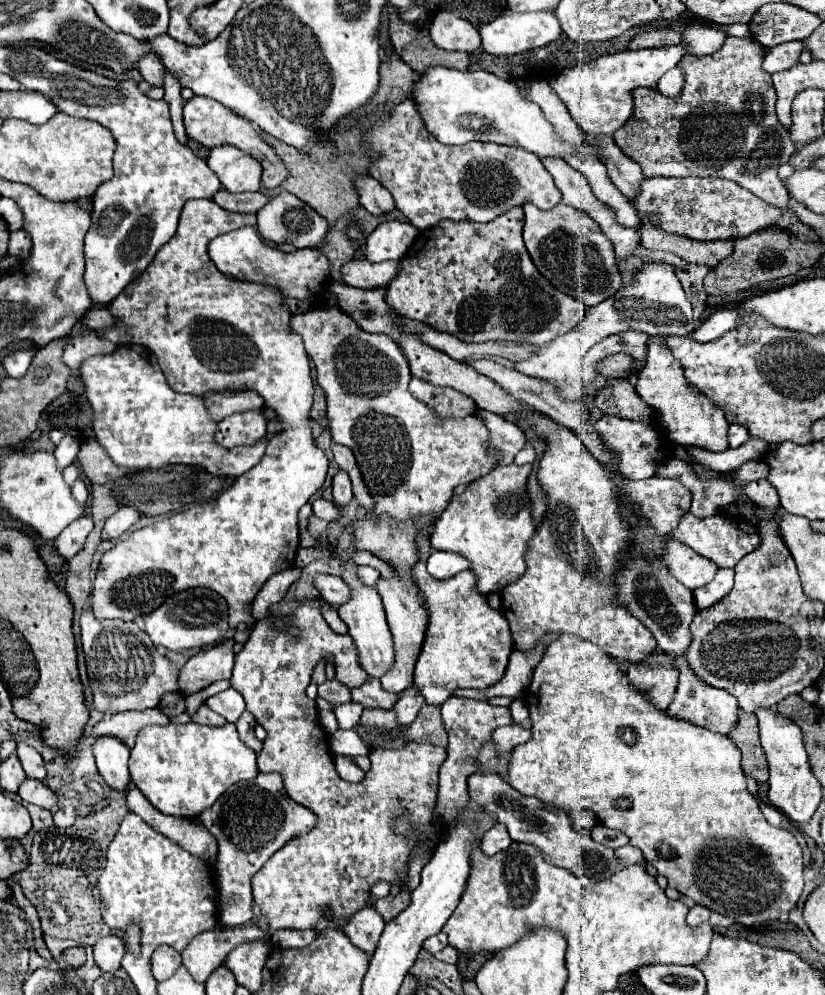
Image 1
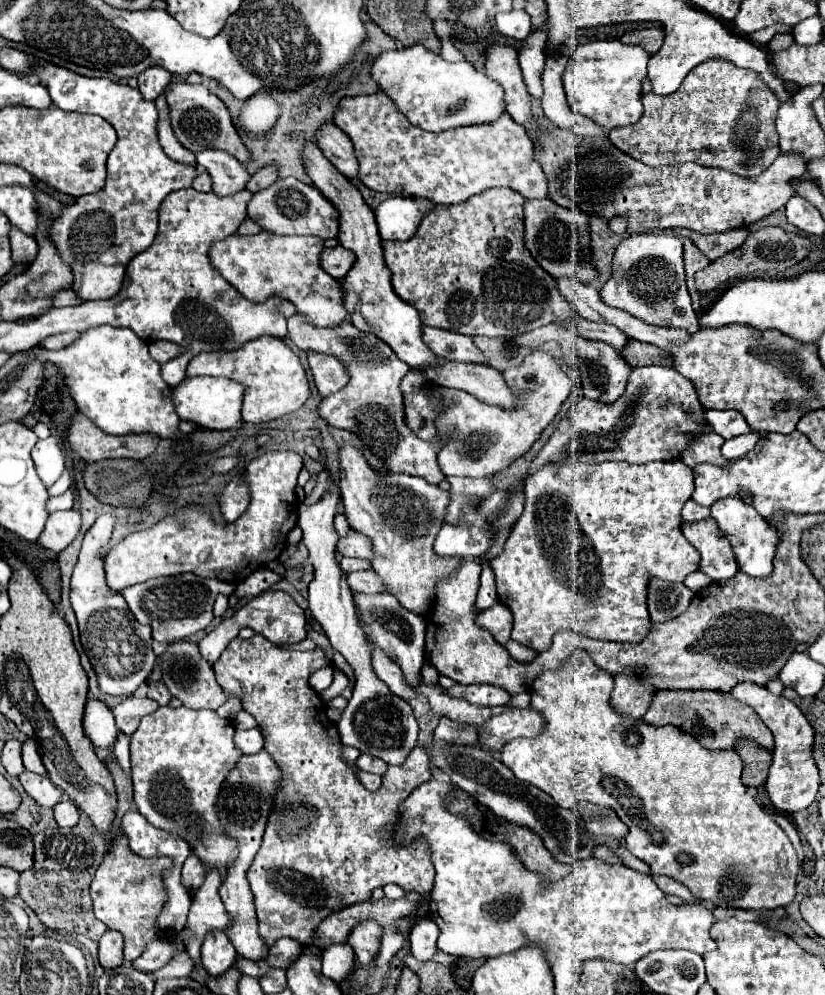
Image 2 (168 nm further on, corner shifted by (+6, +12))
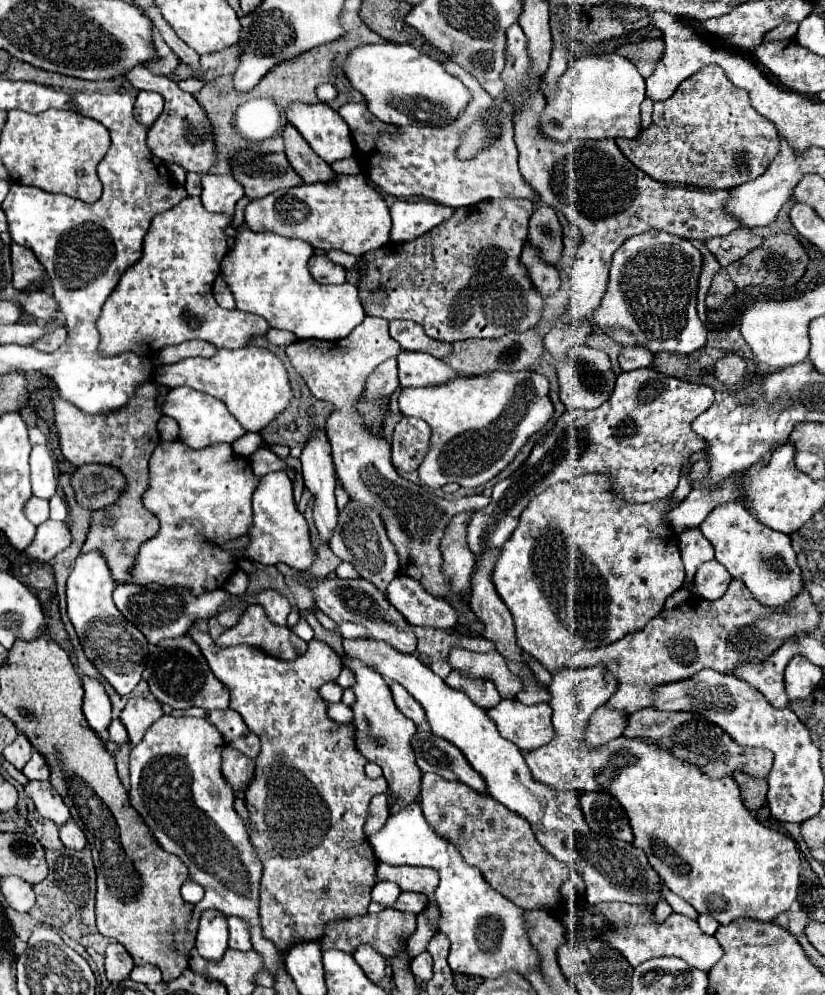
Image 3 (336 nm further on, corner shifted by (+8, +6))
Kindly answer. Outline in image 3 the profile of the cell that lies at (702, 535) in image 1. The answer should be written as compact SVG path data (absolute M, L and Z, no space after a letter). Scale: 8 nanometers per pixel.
M709 560L699 566L695 580L693 580L693 594L705 598L705 600L717 600L725 594L731 578L725 566L717 560Z

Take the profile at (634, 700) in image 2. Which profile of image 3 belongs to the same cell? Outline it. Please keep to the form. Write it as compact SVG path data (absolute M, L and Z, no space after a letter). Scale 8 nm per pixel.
M601 706L589 720L585 740L593 746L599 746L599 744L607 744L613 738L623 736L627 718L629 714L621 714L621 710L609 710L607 706Z

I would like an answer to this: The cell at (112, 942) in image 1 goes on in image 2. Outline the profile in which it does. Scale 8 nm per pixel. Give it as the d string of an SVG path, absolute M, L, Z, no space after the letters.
M107 930L99 940L99 964L105 970L117 968L123 964L123 936L115 930Z

